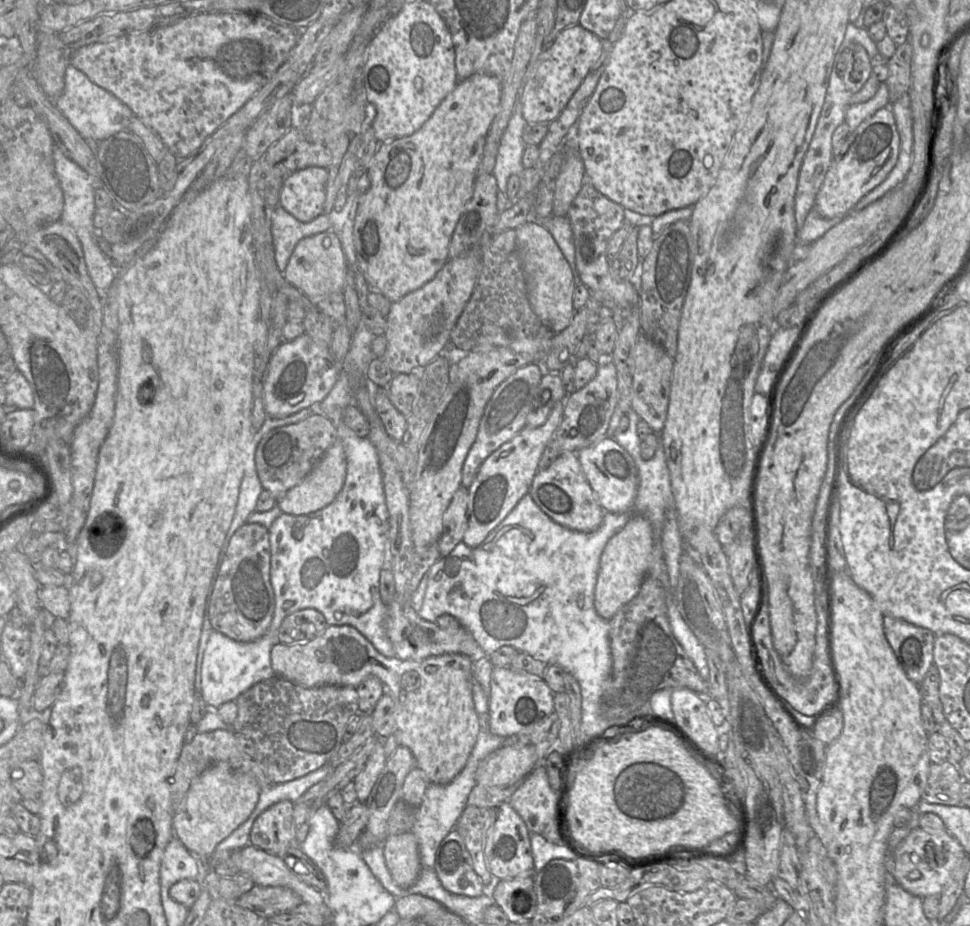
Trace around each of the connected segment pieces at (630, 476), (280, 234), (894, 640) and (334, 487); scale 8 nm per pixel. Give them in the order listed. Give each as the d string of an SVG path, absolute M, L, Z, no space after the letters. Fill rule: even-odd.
M605 436L577 453L584 474L605 512L633 511L639 485L638 469L631 455L613 437Z
M280 204L272 214L271 234L276 265L283 273L297 243L308 236L331 229L331 221L301 222L288 213Z
M884 615L885 637L907 676L919 684L934 665L935 634L907 621Z
M337 440L330 446L321 460L305 479L291 488L276 505L282 513L290 515L312 514L332 503L341 491L346 477L346 455L342 443Z

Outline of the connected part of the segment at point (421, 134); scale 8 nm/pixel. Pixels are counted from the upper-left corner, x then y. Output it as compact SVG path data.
M476 73L458 81L430 118L414 133L381 142L367 170L369 186L359 197L353 226L357 263L370 290L378 290L392 303L433 279L449 259L455 226L474 191L486 137L500 107L502 81Z

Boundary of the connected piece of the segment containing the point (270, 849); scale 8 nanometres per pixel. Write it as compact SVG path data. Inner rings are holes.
M280 801L254 821L250 831L250 845L267 853L283 856L290 848L299 848L293 819L294 803Z

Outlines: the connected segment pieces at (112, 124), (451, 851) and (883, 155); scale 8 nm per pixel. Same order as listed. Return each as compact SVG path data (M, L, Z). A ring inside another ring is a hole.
M68 64L64 89L55 100L59 111L88 142L99 142L122 130L129 129L132 110L110 91L94 83L85 73Z
M455 829L442 840L435 869L443 887L451 893L479 897L489 891L475 872L464 841Z
M890 102L865 119L853 131L853 140L847 151L834 157L813 208L826 218L846 214L865 194L888 176L897 162L899 150L900 136Z

